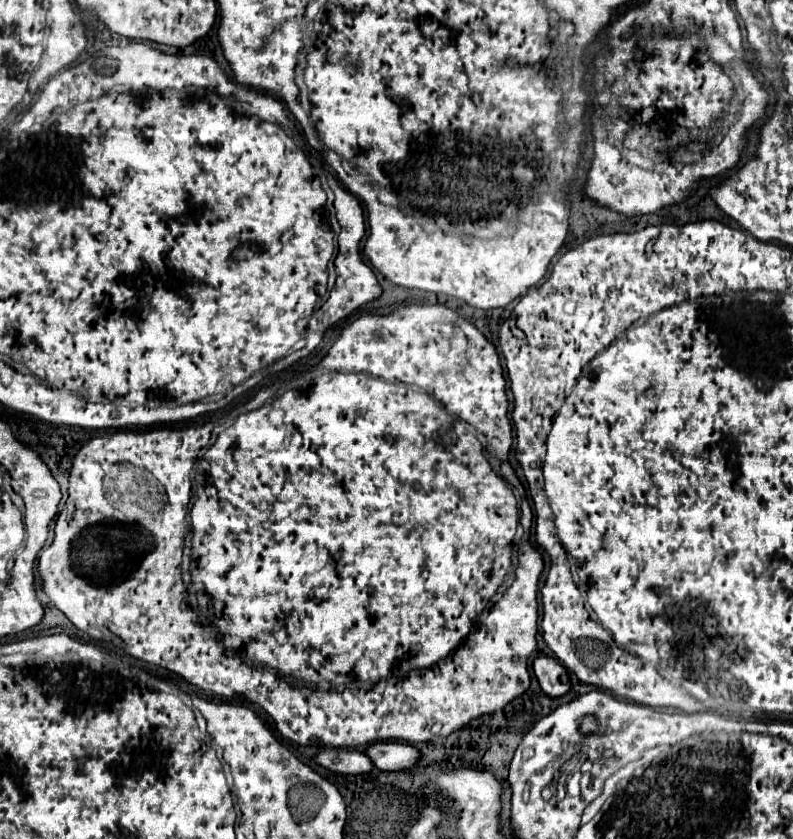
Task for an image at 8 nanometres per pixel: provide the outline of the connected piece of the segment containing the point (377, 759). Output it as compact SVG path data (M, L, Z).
M375 743L367 749L367 755L379 771L411 769L421 759L421 751L407 743Z

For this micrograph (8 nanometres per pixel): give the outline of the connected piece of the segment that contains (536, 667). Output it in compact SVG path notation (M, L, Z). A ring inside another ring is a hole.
M537 657L533 661L533 671L535 671L535 677L545 695L563 697L565 693L571 691L569 673L559 661L555 661L551 657Z

